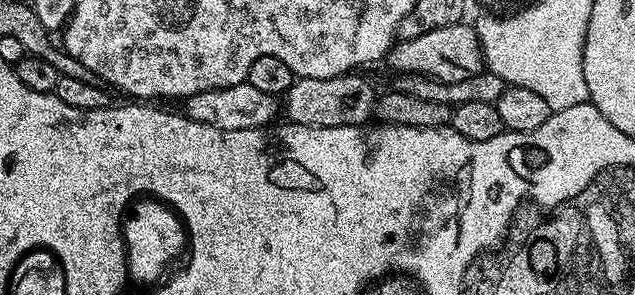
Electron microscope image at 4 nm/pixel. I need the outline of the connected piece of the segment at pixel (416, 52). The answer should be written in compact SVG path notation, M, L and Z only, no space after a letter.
M463 22L440 26L440 30L428 30L428 34L420 34L420 38L398 40L386 53L384 64L387 64L394 74L427 76L449 84L460 82L463 78L472 78L483 71L484 61L477 31L471 25L469 28L468 24Z

